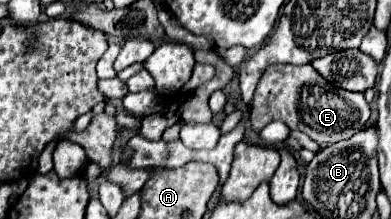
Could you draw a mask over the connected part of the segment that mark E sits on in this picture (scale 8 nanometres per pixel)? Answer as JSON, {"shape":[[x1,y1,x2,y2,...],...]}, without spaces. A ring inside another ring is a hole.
{"shape":[[272,64,264,70,258,80,254,106,250,114,250,124,256,132,260,132,272,120,286,122,292,130,300,130,308,134,318,144,338,142,360,132,370,118,370,106,364,100,364,94,346,92,342,88,332,86,324,80,310,64,292,66,292,64]]}

